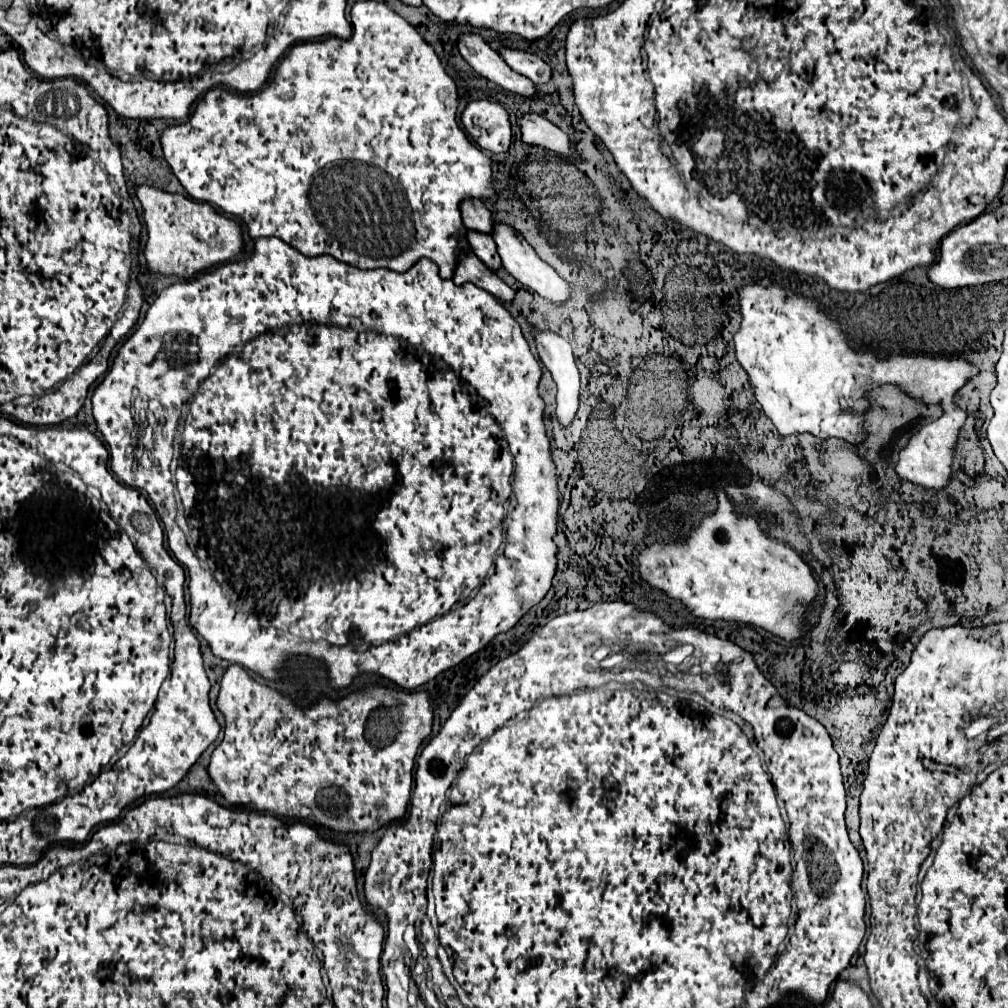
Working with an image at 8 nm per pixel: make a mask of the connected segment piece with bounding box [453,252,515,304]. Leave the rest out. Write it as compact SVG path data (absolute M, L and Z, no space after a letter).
M467 252L467 256L459 258L459 268L455 270L453 282L457 286L471 282L505 304L511 304L515 300L515 290L511 290L495 272L489 272L489 268L473 252Z

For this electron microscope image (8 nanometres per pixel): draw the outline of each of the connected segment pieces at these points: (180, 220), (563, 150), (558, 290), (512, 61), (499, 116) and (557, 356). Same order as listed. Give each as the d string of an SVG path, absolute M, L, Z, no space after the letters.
M139 186L137 198L143 204L143 222L147 226L145 258L153 274L175 274L193 278L195 274L231 260L243 248L241 228L235 220L221 216L213 206L193 202L181 194L169 194L151 186Z
M539 114L523 116L521 134L523 134L523 142L529 146L545 148L545 150L555 152L557 156L563 156L563 158L575 156L575 150L571 148L569 136Z
M495 224L495 232L493 232L493 240L497 242L497 248L499 248L499 256L503 260L503 268L517 280L521 282L523 286L535 290L541 298L549 300L551 304L555 306L563 306L565 302L569 302L571 298L571 292L569 292L569 284L547 264L543 262L531 244L527 244L523 240L523 236L519 236L513 228L509 228L507 224Z
M503 48L501 50L503 60L519 74L531 78L535 84L545 84L551 80L551 66L545 64L539 56L529 54L529 52L521 52L521 50L509 50Z
M473 100L463 110L461 122L473 142L493 154L507 152L511 146L511 122L499 102Z
M551 330L537 332L537 350L557 384L557 420L567 428L579 408L579 370L567 340Z

